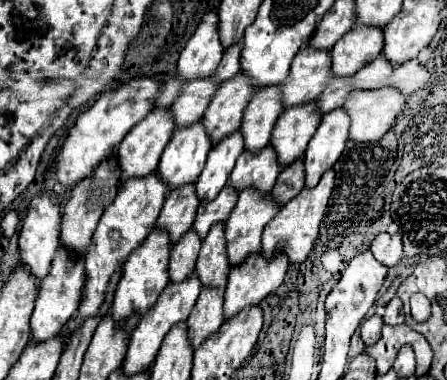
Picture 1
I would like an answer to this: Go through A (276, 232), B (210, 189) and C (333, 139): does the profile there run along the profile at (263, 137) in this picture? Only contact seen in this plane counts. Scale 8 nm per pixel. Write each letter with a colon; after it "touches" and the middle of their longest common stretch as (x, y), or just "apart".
A: apart
B: touches (242, 139)
C: apart

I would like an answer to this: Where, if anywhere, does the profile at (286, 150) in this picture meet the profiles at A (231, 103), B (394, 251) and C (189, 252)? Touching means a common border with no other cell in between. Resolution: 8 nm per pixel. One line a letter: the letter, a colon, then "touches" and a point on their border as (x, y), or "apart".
A: apart
B: apart
C: apart

